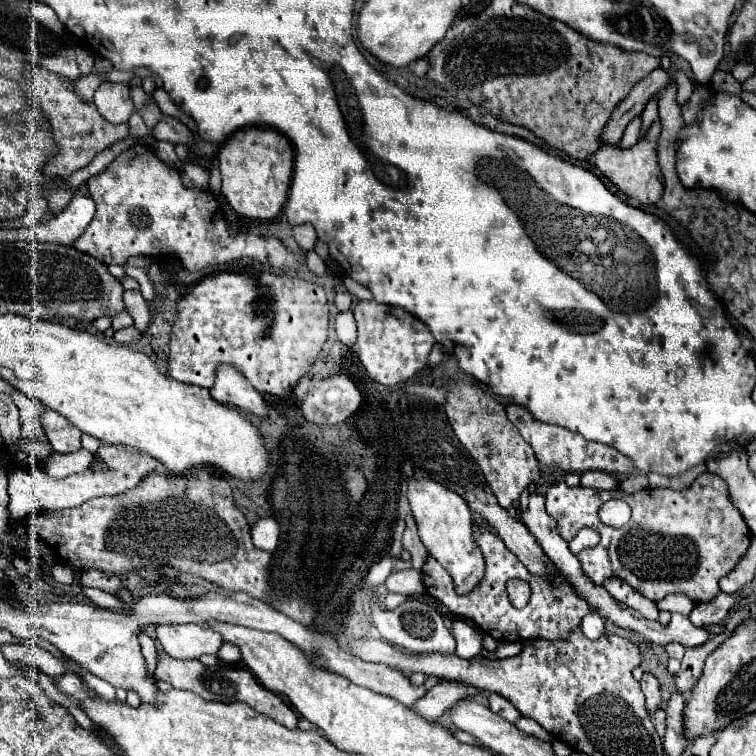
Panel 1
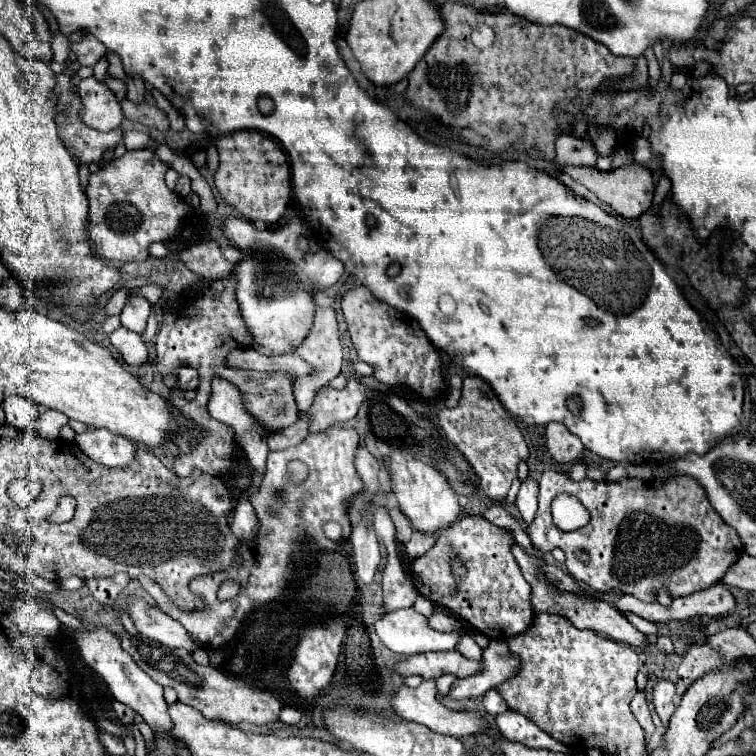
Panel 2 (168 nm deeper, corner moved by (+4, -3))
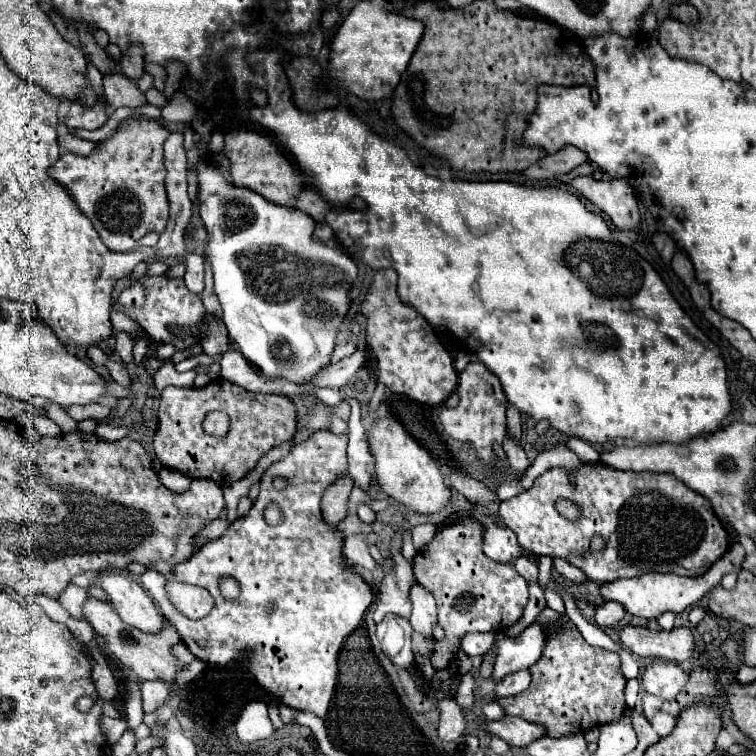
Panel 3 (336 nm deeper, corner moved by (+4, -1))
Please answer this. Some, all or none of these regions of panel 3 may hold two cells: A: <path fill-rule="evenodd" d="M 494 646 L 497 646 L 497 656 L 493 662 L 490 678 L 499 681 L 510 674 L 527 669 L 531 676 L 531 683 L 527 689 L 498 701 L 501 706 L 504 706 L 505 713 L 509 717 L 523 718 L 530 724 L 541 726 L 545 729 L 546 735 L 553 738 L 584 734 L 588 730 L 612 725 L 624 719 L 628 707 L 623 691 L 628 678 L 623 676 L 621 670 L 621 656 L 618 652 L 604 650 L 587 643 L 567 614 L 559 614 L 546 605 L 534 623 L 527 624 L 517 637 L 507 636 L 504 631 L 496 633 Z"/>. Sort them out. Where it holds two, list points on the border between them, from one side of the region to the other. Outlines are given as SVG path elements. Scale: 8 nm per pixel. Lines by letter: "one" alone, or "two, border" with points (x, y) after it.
A: two, border (534, 623), (537, 622), (545, 630), (545, 638), (542, 652), (529, 669)

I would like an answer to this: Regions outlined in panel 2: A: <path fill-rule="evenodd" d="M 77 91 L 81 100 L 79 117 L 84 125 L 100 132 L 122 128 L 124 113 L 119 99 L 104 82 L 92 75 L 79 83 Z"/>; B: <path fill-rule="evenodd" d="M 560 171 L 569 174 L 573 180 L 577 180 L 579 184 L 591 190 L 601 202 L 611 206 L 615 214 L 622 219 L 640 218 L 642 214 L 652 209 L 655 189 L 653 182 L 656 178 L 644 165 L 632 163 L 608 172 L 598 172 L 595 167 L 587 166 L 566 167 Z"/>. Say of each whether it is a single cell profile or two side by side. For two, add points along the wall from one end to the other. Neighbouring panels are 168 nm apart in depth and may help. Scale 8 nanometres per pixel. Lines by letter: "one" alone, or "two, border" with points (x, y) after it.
A: one
B: one

